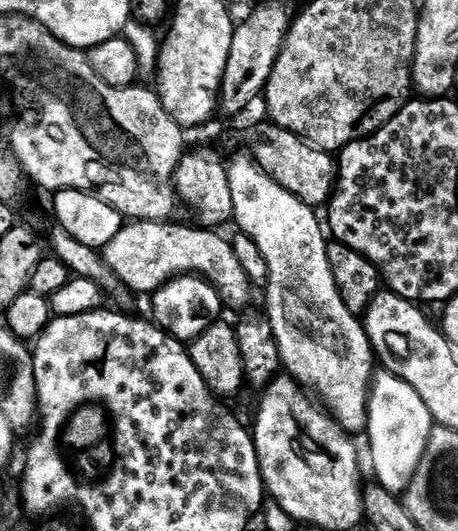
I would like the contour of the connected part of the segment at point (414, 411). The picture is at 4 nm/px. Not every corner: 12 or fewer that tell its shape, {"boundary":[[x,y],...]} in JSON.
{"boundary":[[373,377],[366,431],[386,489],[407,491],[433,425],[411,382]]}

